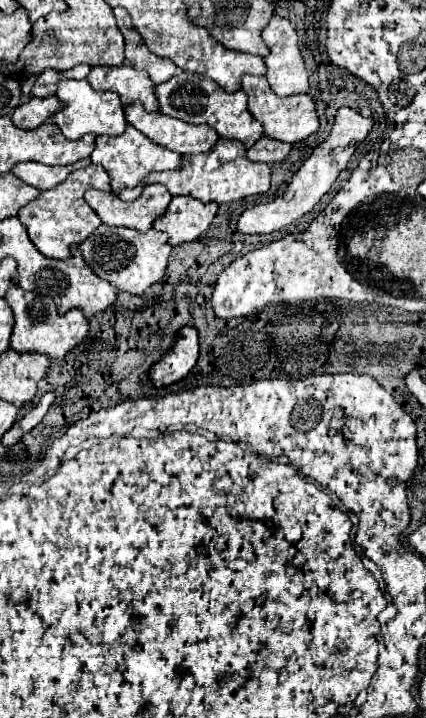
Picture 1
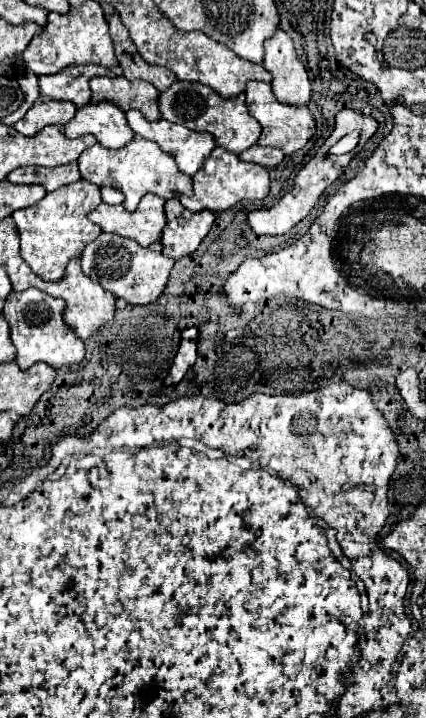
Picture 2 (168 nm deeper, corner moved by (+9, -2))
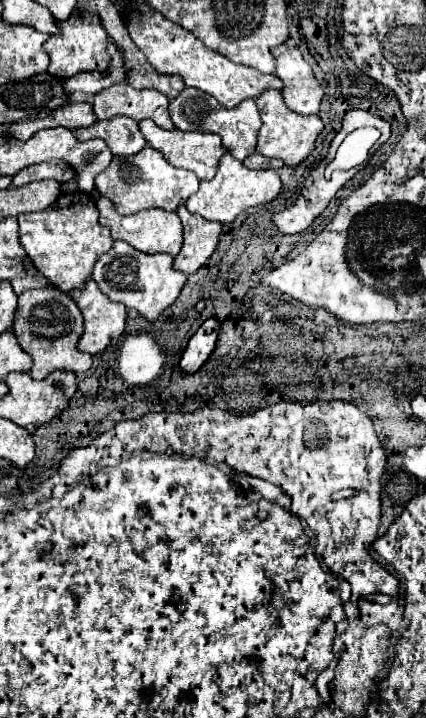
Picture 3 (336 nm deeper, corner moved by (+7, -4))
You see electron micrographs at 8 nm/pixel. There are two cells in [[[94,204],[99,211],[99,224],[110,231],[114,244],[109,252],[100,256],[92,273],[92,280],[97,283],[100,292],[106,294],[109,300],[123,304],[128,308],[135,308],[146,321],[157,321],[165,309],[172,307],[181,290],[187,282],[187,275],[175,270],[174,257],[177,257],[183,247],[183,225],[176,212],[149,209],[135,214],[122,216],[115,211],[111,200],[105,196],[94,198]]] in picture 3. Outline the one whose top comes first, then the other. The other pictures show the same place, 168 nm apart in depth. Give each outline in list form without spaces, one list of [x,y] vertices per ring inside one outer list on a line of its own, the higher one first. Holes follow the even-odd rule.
[[[105,196],[94,198],[94,204],[100,214],[99,224],[109,229],[113,241],[127,242],[133,249],[145,254],[167,253],[177,257],[181,252],[184,241],[183,225],[176,212],[149,209],[122,216],[115,211],[111,200],[105,199]]]
[[[114,241],[113,247],[100,256],[92,273],[100,292],[109,300],[135,308],[146,321],[157,321],[165,309],[172,307],[187,282],[187,275],[175,270],[174,256],[167,253],[145,254],[123,241]]]

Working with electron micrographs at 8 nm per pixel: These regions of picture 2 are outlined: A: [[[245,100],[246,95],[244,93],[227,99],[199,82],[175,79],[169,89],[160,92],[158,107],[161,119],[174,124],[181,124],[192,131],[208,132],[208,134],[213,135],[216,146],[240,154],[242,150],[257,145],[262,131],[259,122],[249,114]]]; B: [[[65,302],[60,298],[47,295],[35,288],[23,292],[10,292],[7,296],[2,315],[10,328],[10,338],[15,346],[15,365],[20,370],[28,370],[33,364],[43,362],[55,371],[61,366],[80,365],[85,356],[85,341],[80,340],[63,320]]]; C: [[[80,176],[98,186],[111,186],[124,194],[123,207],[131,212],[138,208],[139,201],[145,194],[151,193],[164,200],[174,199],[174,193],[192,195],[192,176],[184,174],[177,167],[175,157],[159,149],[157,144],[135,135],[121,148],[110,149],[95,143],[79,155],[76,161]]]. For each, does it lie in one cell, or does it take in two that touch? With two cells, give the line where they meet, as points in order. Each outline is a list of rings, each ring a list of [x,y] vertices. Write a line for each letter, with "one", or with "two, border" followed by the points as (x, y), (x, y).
A: one
B: one
C: one

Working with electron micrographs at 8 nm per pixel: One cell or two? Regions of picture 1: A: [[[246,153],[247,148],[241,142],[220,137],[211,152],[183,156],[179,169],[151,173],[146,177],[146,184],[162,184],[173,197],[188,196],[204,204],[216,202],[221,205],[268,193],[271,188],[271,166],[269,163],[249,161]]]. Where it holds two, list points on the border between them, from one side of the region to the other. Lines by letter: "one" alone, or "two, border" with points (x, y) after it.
A: one

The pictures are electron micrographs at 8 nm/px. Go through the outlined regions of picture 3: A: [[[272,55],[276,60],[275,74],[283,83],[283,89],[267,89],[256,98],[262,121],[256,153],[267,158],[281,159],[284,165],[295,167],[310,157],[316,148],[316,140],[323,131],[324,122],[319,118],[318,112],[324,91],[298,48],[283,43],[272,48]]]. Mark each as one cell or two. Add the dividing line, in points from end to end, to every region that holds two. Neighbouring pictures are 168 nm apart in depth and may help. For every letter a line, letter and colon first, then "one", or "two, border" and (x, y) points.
A: two, border (280, 90), (282, 100), (290, 109), (297, 113), (317, 115)

